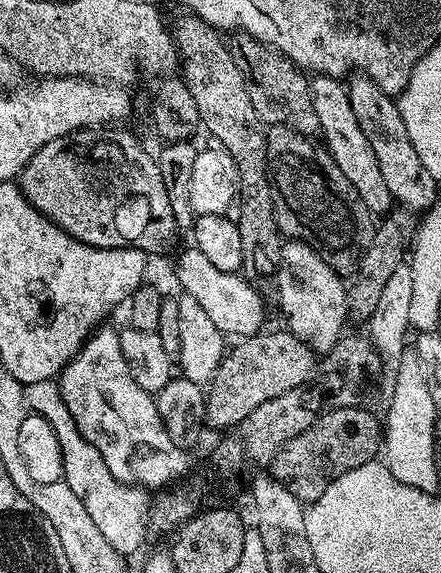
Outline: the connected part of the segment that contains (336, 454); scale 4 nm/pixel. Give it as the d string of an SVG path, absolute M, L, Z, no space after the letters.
M362 405L325 411L311 427L304 429L304 433L292 437L292 441L288 441L280 448L274 460L269 463L268 471L276 481L280 481L284 485L284 489L288 489L288 493L292 493L292 497L296 497L303 505L309 505L318 500L320 493L324 493L324 489L328 489L328 485L332 485L332 481L336 481L336 477L348 473L348 469L356 469L356 465L375 462L383 447L383 424L380 422L379 416L377 419L372 412L365 411Z

